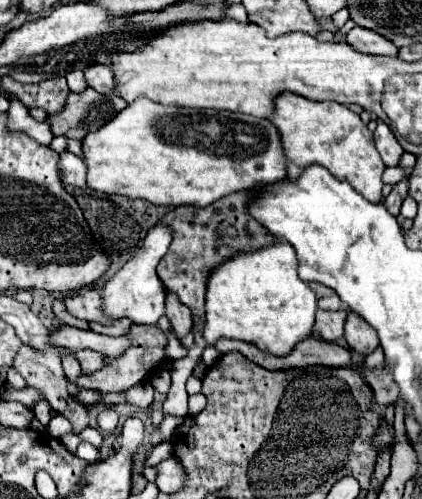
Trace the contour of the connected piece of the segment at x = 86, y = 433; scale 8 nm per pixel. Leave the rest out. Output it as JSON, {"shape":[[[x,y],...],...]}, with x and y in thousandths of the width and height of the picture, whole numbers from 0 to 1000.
{"shape":[[[206,856],[190,868],[192,880],[218,890],[230,902],[242,894],[242,870],[225,858]]]}

